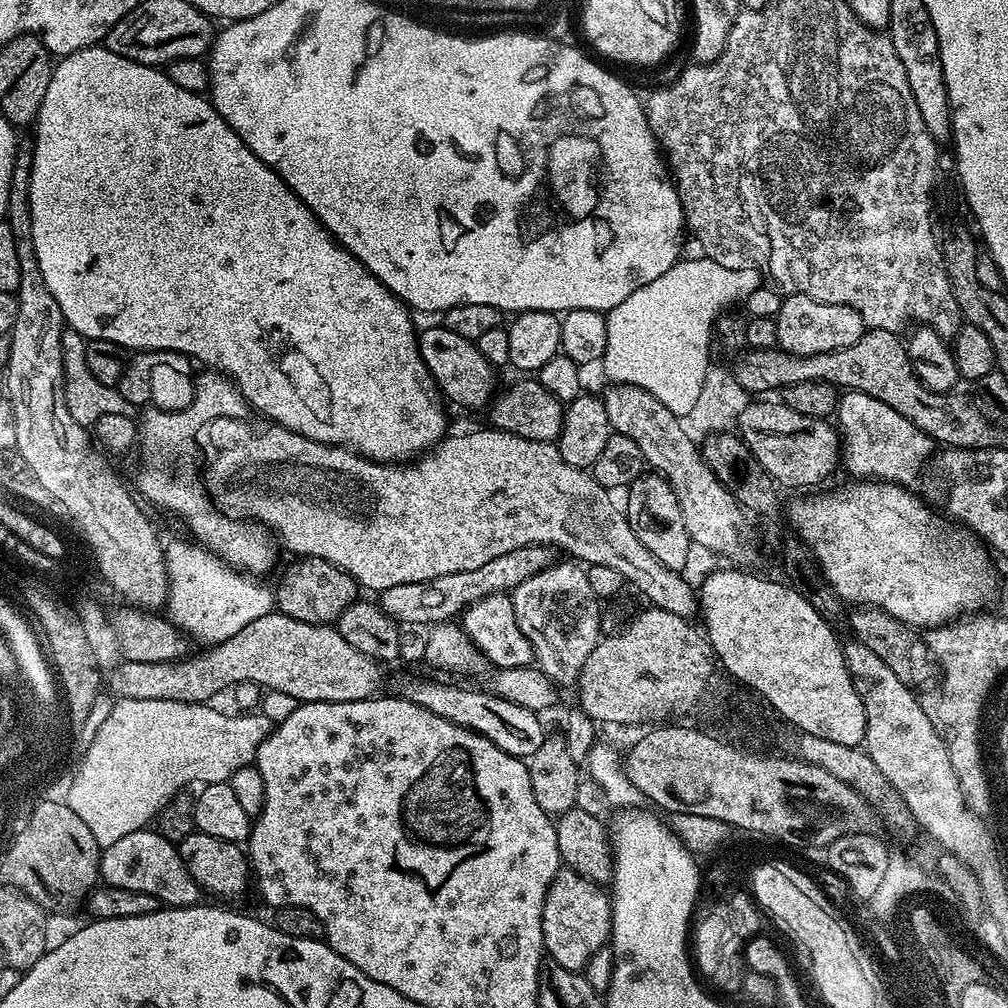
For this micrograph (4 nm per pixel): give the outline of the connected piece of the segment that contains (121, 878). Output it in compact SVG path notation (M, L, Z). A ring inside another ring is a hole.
M155 830L126 834L126 838L118 838L118 842L103 849L99 879L110 887L153 895L161 905L170 908L188 908L202 900L202 889L194 882L190 870L186 870L179 847Z

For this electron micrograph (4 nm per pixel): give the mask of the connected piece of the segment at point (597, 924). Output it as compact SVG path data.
M561 867L546 894L542 930L544 950L551 963L571 972L583 973L590 958L609 943L612 935L612 901L609 893L599 883L588 880L572 868Z

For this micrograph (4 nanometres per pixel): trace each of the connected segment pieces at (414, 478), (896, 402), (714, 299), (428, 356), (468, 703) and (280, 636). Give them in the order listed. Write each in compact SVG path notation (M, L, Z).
M214 418L208 424L201 426L196 434L195 441L204 447L204 456L208 465L203 465L202 479L204 487L208 489L213 504L226 516L241 520L254 520L264 525L281 545L284 544L290 551L296 552L297 557L317 556L334 566L348 572L356 579L361 589L369 588L373 594L385 592L390 586L398 586L402 582L422 582L426 578L438 578L442 574L458 574L462 570L474 570L490 558L498 558L502 554L510 554L510 550L518 550L522 546L531 544L552 545L555 549L561 548L573 561L583 562L585 565L608 566L621 575L629 585L633 584L642 595L648 599L647 603L654 608L670 610L670 613L680 615L691 621L698 612L698 592L683 580L680 572L674 572L662 566L642 542L638 542L638 534L630 530L627 515L612 501L613 493L603 488L595 481L591 471L575 468L562 458L559 447L555 443L534 442L526 438L518 438L509 432L497 432L491 426L484 426L481 432L464 432L461 436L449 435L440 441L435 448L425 451L415 457L411 462L381 462L370 460L351 448L338 444L323 444L314 442L294 430L286 430L280 424L260 422L264 424L251 424L251 419L231 420L230 418Z
M870 328L865 331L854 346L845 348L835 348L822 354L812 354L810 356L799 356L793 352L785 352L779 347L775 348L753 348L745 351L739 357L740 361L734 365L735 380L751 394L772 394L777 390L783 390L797 384L798 382L826 382L836 385L837 389L849 392L861 392L870 394L870 398L878 398L878 402L886 402L890 410L898 410L906 422L914 422L918 430L922 430L931 440L935 440L937 445L950 448L994 448L997 431L991 420L987 420L980 413L979 403L967 400L964 396L956 396L952 392L935 392L927 388L918 378L916 366L908 357L908 349L905 341L899 335L890 330L878 330Z
M682 258L661 277L634 291L625 302L620 302L607 313L606 354L602 361L607 379L611 383L638 386L654 394L666 410L679 417L694 408L704 388L706 372L712 362L710 342L712 346L717 318L727 308L733 307L735 300L744 302L762 284L761 273L755 268L722 268L718 271L712 261L700 260Z
M443 326L428 328L419 333L420 353L422 362L426 362L428 373L432 375L432 383L442 393L445 401L453 400L464 408L480 408L491 401L497 391L497 369L493 368L482 354L478 354L475 343L462 334L454 334L454 330Z
M404 680L398 692L403 699L438 714L438 718L446 718L446 722L454 722L486 737L494 742L494 746L506 750L506 754L521 758L534 754L538 746L542 746L546 735L546 729L540 725L541 717L522 706L514 706L514 702L506 702L479 687L476 688L459 688L458 685L447 684L444 680Z
M273 610L262 618L257 618L248 626L239 630L238 634L220 644L213 644L203 649L205 652L200 652L189 655L187 658L179 660L167 660L165 664L162 662L134 662L133 660L124 660L120 665L113 670L112 673L107 673L106 688L113 692L113 697L121 700L129 700L130 698L138 698L139 700L177 700L178 702L186 702L187 704L203 704L211 701L211 696L219 694L223 688L231 689L233 686L240 683L256 683L260 685L261 689L267 691L281 691L285 694L290 694L291 697L296 698L299 702L306 704L313 704L319 700L326 702L350 702L351 700L370 700L373 699L381 691L380 679L383 678L384 672L381 661L372 660L366 654L362 654L358 650L354 650L354 646L350 646L350 642L346 642L346 638L342 638L342 634L332 624L311 624L310 622L298 622L298 618L290 618L286 614L282 614L279 610Z

